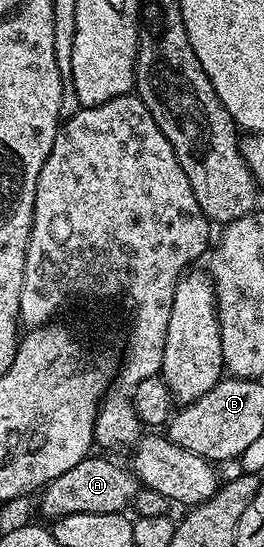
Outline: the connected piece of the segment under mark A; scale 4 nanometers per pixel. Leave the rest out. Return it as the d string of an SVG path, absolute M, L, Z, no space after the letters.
M89 455L78 466L66 470L58 478L48 483L38 496L38 512L42 517L49 516L49 521L61 520L66 514L114 514L123 513L124 507L131 505L142 489L131 467L123 468L104 456Z

